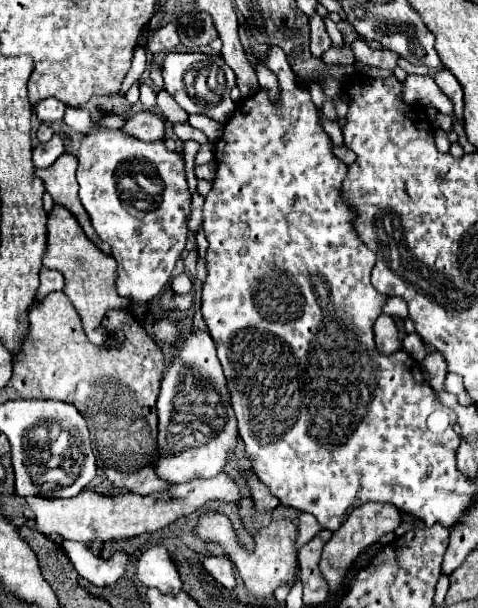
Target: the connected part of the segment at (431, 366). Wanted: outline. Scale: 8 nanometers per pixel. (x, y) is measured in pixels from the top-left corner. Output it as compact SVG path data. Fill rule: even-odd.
M436 350L428 352L428 356L422 362L422 374L426 378L426 382L434 388L434 390L444 390L444 376L446 376L446 360L442 358L442 354L438 354Z

